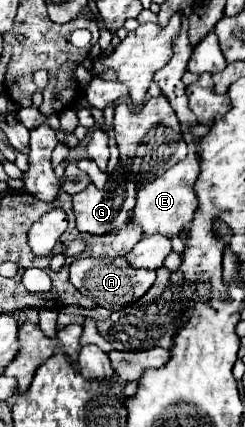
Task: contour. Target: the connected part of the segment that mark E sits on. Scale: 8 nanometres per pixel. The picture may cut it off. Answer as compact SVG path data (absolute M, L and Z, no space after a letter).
M187 155L183 161L173 165L165 175L147 183L143 189L137 191L137 205L133 209L131 223L139 225L145 237L155 233L161 233L165 237L179 235L185 229L185 225L193 219L193 213L197 209L197 195L193 193L193 181L197 181L197 175L199 161L195 155Z

